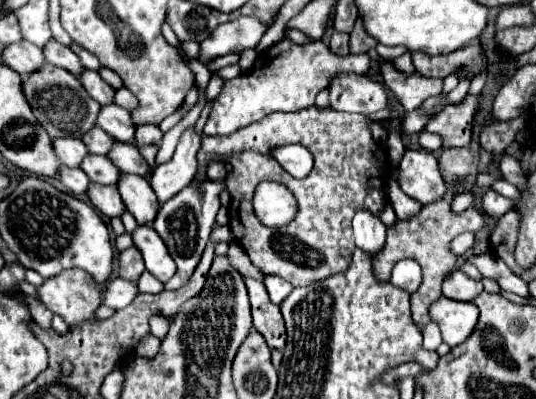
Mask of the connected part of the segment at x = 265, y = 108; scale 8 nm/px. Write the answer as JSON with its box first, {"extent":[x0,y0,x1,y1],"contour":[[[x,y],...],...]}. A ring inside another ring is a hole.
{"extent":[204,39,370,135],"contour":[[[282,39],[276,45],[262,51],[248,73],[224,81],[220,95],[214,99],[208,121],[204,125],[204,135],[232,135],[234,131],[264,119],[270,113],[290,113],[314,105],[318,91],[326,89],[328,79],[336,71],[352,71],[364,75],[370,67],[370,57],[364,55],[334,55],[324,41],[310,45],[298,45],[290,39]]]}

